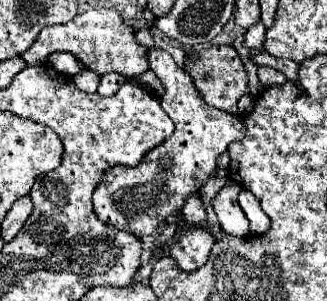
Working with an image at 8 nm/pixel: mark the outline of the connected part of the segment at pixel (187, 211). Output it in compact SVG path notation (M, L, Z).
M192 193L186 199L184 207L180 209L180 217L188 225L202 225L202 223L206 223L206 219L208 219L206 217L206 207L202 203L202 195L200 193Z

